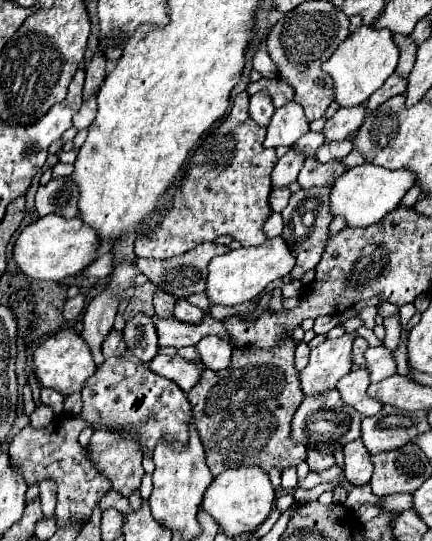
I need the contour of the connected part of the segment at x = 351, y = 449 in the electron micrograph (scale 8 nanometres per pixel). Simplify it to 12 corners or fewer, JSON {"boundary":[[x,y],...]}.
{"boundary":[[362,440],[344,446],[344,474],[352,486],[372,478],[370,452]]}

